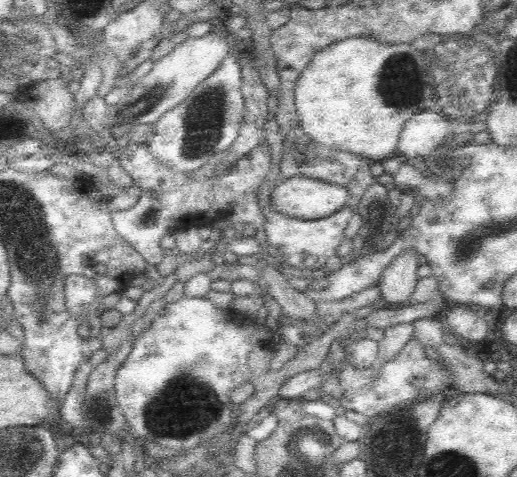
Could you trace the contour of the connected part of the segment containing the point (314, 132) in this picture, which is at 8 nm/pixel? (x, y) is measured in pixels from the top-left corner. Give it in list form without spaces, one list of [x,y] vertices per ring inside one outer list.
[[[363,36],[347,38],[316,51],[313,59],[299,74],[294,94],[298,121],[297,125],[310,137],[311,141],[331,148],[336,148],[337,150],[357,153],[361,158],[365,157],[365,159],[373,159],[373,161],[383,161],[383,159],[387,159],[387,157],[391,157],[393,153],[396,153],[395,147],[397,147],[397,141],[401,129],[403,129],[405,125],[405,121],[407,121],[411,115],[427,110],[427,105],[429,105],[429,103],[433,101],[433,97],[435,97],[435,95],[433,95],[433,79],[431,79],[431,73],[429,73],[425,61],[423,61],[423,53],[421,53],[421,51],[413,49],[413,47],[407,45],[407,43],[387,45],[387,43],[379,43],[379,41],[375,41],[375,39],[367,39],[367,37]]]

